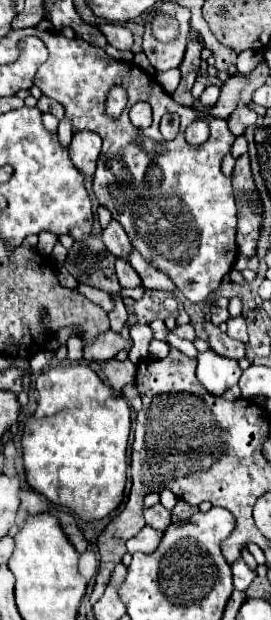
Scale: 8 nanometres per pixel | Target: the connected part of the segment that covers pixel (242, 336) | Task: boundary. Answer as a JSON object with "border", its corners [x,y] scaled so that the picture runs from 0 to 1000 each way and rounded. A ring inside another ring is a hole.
{"border":[[[886,506],[886,510],[871,510],[871,513],[849,513],[841,519],[841,532],[834,532],[834,539],[849,542],[849,545],[863,545],[863,548],[886,548],[886,552],[915,552],[915,539],[908,539],[908,516],[900,516],[900,510]]]}

